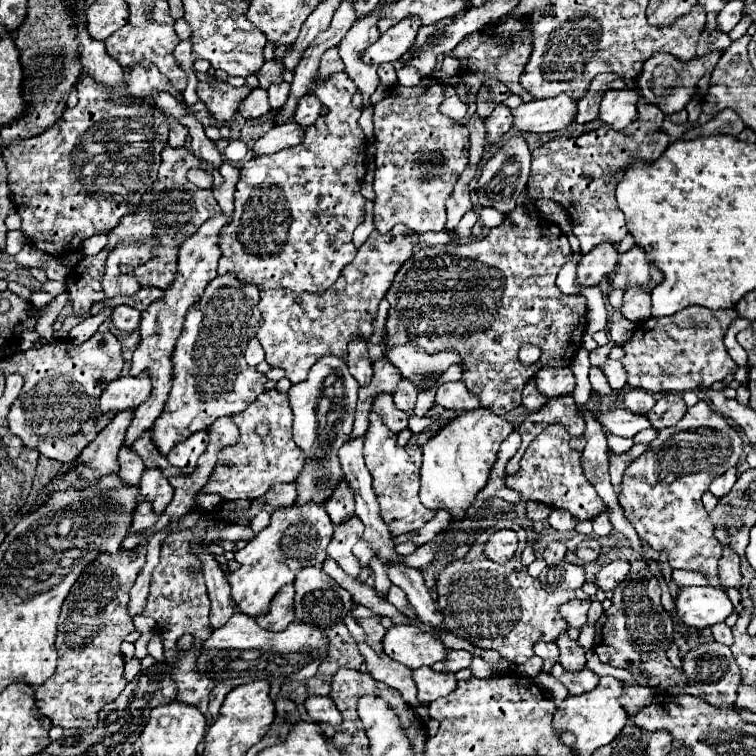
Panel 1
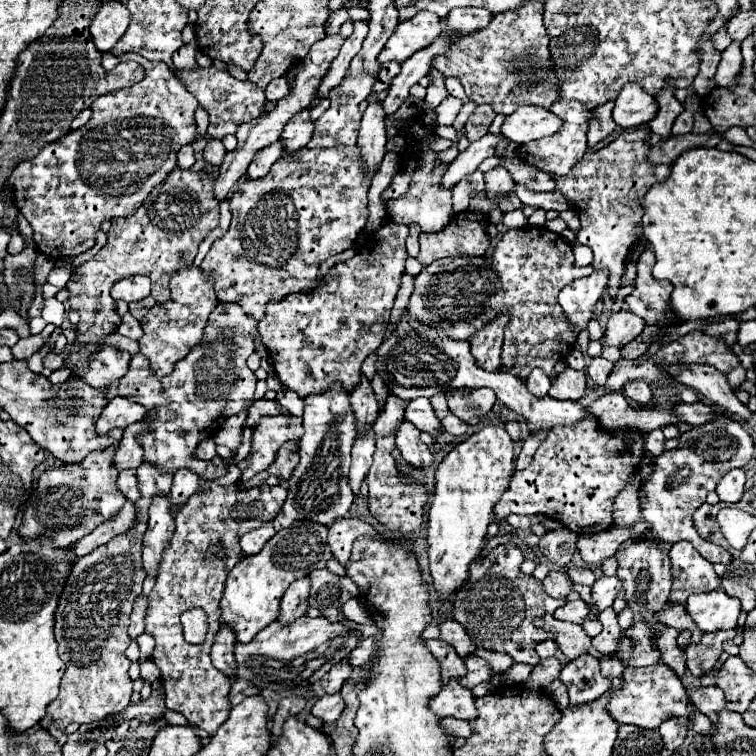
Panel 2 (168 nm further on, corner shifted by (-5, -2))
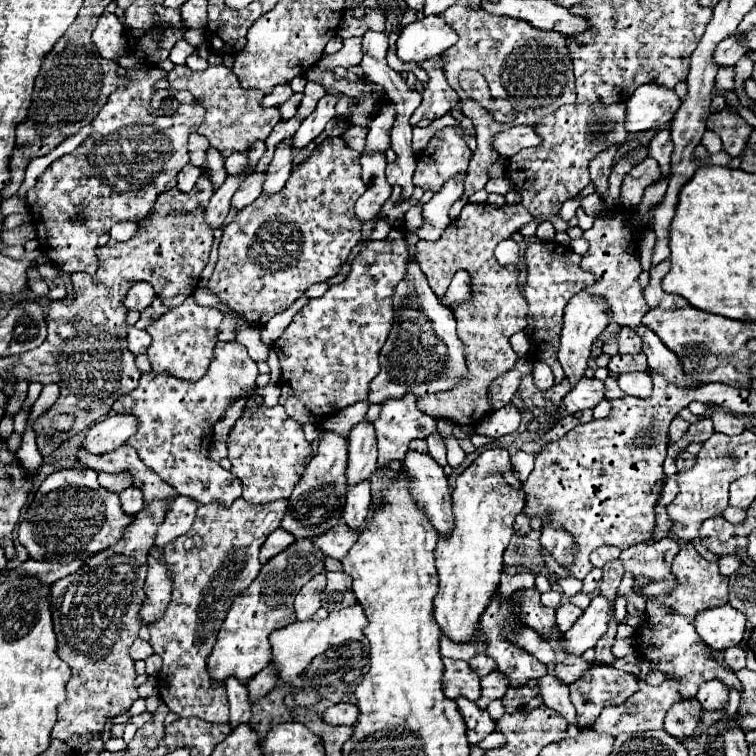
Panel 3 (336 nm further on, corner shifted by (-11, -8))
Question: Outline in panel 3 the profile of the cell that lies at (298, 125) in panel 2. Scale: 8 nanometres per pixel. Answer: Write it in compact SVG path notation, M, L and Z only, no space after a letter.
M289 139L283 141L277 149L275 149L275 155L267 167L267 179L263 183L263 193L265 195L275 195L279 193L289 175L291 175L291 161L293 161L293 151L291 151L291 145L289 145Z

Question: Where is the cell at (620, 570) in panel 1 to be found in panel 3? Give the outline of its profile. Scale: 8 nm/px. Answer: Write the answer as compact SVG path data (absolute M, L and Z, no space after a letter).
M603 595L593 597L589 609L577 619L571 631L563 633L561 649L571 655L583 655L587 649L595 647L595 643L607 633L609 621L609 601Z

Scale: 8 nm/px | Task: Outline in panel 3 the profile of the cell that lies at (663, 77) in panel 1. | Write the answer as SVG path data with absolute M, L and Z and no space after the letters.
M669 129L659 131L653 141L649 143L649 157L653 157L655 161L659 161L659 169L663 173L663 177L669 175L669 165L671 165L671 153L673 153L673 141L671 141L671 133Z

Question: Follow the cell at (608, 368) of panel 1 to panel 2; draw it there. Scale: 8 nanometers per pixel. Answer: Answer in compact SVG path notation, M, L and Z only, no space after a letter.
M595 357L591 359L589 367L587 367L587 373L591 375L591 379L597 383L597 385L605 385L605 381L609 379L609 373L613 371L613 363L603 359L603 357Z

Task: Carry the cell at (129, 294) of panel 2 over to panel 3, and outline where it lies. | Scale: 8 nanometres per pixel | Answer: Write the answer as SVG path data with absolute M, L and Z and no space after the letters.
M133 283L133 287L129 289L127 297L125 297L125 307L143 311L145 307L151 305L151 301L155 299L155 289L151 283Z

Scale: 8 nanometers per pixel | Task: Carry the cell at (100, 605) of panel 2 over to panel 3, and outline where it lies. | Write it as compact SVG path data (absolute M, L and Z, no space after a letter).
M153 501L147 509L135 515L135 521L127 527L125 535L117 545L87 559L83 563L83 569L51 585L49 605L51 605L55 635L59 641L57 655L71 667L71 677L67 681L67 697L57 709L57 723L51 733L51 737L55 739L67 741L71 735L103 731L107 717L117 717L119 713L129 711L135 699L139 699L139 693L133 685L137 673L133 667L133 659L129 657L129 647L137 639L141 629L139 607L145 599L143 583L147 577L147 553L153 547L155 531L163 523L165 513L167 513L167 505L163 505L163 501Z

